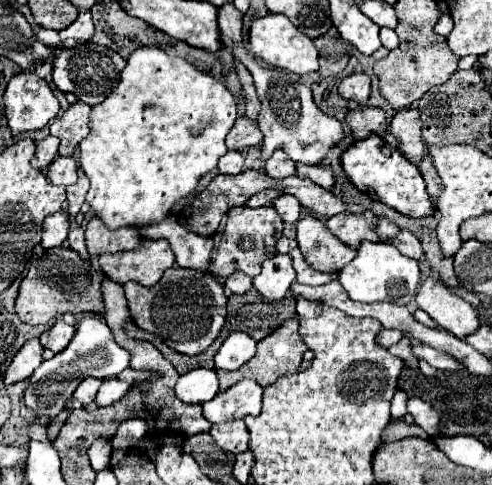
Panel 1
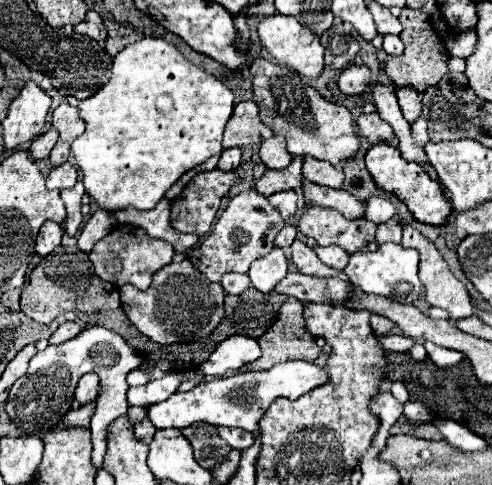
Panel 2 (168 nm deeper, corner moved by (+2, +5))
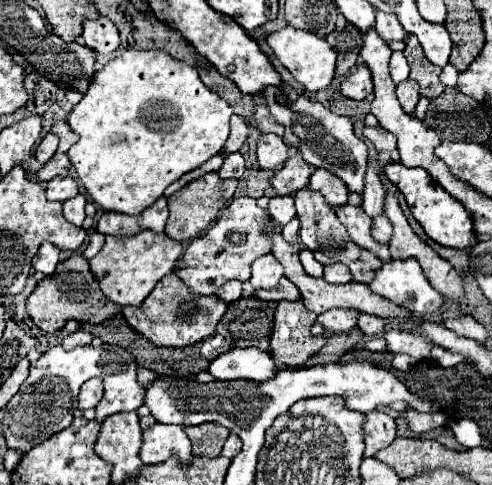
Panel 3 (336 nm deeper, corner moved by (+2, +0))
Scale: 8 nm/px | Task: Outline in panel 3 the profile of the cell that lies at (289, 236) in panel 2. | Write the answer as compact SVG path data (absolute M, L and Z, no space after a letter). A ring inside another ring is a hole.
M294 218L290 224L286 224L286 226L282 226L282 236L284 236L284 240L286 242L290 242L290 244L294 244L294 242L298 242L298 220Z

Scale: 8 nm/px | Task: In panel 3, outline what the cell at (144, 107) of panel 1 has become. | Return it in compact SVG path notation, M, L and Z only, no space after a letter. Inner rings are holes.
M126 50L94 74L88 94L84 94L70 112L68 124L80 134L80 140L68 152L70 162L88 196L100 208L138 216L150 208L172 182L222 150L232 114L232 106L206 88L198 72L186 62L172 58L164 50Z

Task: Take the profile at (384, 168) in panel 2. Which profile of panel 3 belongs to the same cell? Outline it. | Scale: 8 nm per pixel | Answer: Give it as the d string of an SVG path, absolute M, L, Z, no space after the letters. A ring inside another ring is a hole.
M390 162L384 166L384 174L404 194L412 216L434 242L450 248L468 248L476 244L472 218L468 218L464 206L460 206L460 202L456 202L448 192L444 192L434 178L428 178L428 172L424 172L422 168L406 168L400 162Z

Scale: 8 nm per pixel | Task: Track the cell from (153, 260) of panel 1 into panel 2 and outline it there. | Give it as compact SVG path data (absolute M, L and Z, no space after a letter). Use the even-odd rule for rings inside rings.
M116 225L116 229L112 229L112 233L108 233L108 237L98 241L90 251L90 261L94 263L94 271L100 275L100 279L116 287L130 283L140 291L150 287L152 275L158 269L172 263L172 257L174 257L174 249L172 245L168 245L168 241L152 239L148 237L148 233L144 233L144 229L132 225Z

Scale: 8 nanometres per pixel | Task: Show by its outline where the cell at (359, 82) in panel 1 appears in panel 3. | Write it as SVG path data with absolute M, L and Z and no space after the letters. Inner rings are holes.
M364 64L356 66L356 70L344 78L340 92L352 100L364 100L372 92L372 76L370 76L368 66Z

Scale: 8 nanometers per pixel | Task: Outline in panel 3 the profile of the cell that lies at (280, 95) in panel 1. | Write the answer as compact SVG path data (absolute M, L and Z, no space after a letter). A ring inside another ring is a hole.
M276 86L264 88L262 96L264 96L266 106L268 106L270 114L274 116L274 120L280 122L286 130L284 132L286 146L302 152L304 162L308 162L316 168L326 168L332 174L336 174L338 178L342 178L346 182L348 190L362 194L364 174L366 174L366 166L368 166L368 148L360 138L356 138L350 118L334 114L320 102L308 100L304 94L298 94L292 90L280 90ZM284 94L286 94L288 102L280 104L278 98L282 98ZM292 98L296 98L296 100L292 100Z

